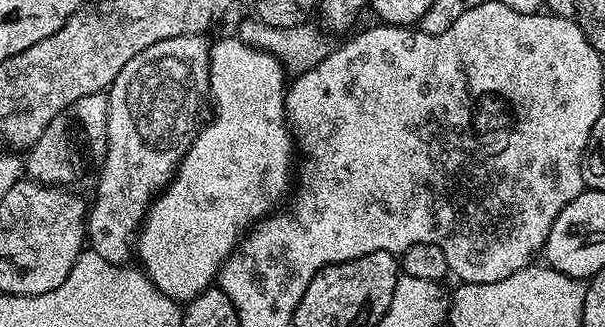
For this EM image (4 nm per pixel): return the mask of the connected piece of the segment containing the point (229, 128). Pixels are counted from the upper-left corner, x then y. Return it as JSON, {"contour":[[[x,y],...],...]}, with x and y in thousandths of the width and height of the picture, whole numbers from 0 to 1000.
{"contour":[[[380,113],[380,119],[365,119],[360,125],[360,131],[354,128],[350,141],[345,147],[345,303],[349,306],[349,339],[352,327],[352,367],[340,373],[337,385],[334,385],[332,398],[326,404],[326,413],[322,422],[319,422],[317,443],[312,446],[309,456],[309,468],[302,483],[299,486],[298,505],[293,511],[293,529],[286,538],[284,547],[279,550],[279,563],[273,572],[273,581],[266,587],[264,596],[260,599],[258,609],[255,609],[250,630],[246,630],[246,654],[240,661],[240,679],[233,685],[231,706],[226,709],[223,722],[223,780],[226,789],[226,780],[230,789],[233,789],[231,813],[236,820],[241,841],[246,844],[248,859],[255,865],[258,878],[264,884],[264,890],[269,893],[271,902],[276,908],[283,908],[284,914],[291,914],[294,930],[304,933],[312,924],[312,917],[321,914],[324,902],[329,896],[336,896],[340,890],[342,881],[354,875],[359,832],[364,829],[365,813],[372,804],[372,792],[380,780],[385,768],[392,765],[392,749],[395,734],[400,728],[402,703],[398,706],[398,694],[405,694],[403,700],[412,700],[420,691],[426,676],[436,673],[438,661],[446,654],[460,630],[456,627],[458,618],[463,615],[464,606],[469,612],[473,606],[474,587],[479,581],[481,572],[481,547],[478,560],[478,495],[484,486],[484,462],[488,474],[488,428],[484,419],[483,401],[478,398],[478,382],[474,373],[474,355],[471,349],[471,284],[474,275],[474,226],[469,211],[468,196],[460,183],[455,171],[446,168],[445,162],[438,156],[431,156],[425,144],[415,144],[400,122],[390,116],[390,113]]]}

